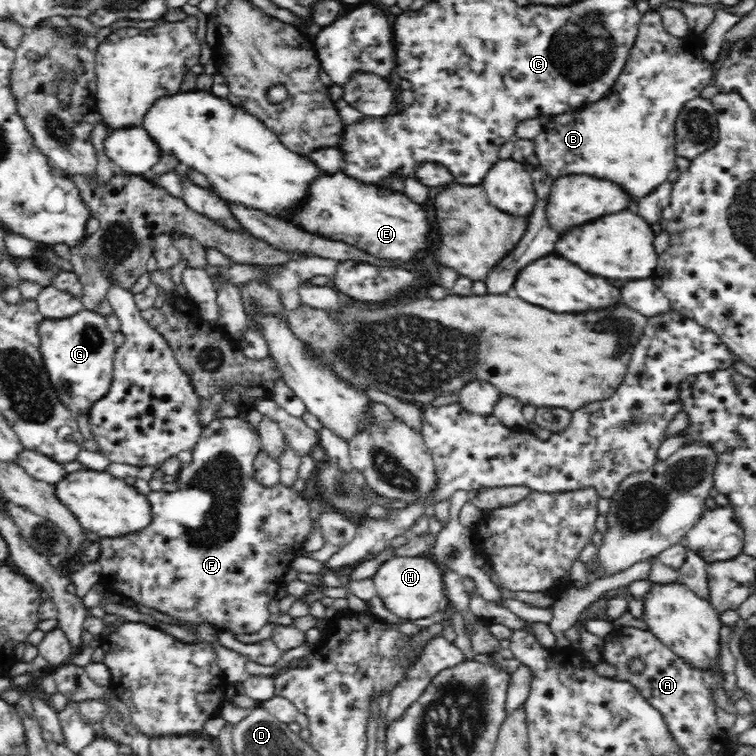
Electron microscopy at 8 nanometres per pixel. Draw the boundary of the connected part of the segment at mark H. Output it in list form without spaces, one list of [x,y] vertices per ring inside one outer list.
[[[429,554],[396,555],[384,560],[373,575],[375,592],[382,599],[386,609],[397,617],[417,619],[430,617],[444,609],[449,601],[445,596],[444,568],[439,566]]]

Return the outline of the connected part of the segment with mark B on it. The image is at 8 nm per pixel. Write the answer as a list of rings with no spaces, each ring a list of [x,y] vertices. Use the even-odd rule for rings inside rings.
[[[646,10],[641,16],[623,71],[616,77],[612,88],[606,91],[606,96],[576,105],[568,109],[568,112],[552,116],[550,122],[554,124],[552,132],[549,126],[533,139],[536,140],[535,155],[540,160],[539,164],[555,178],[578,172],[608,176],[610,180],[616,180],[624,184],[630,192],[634,192],[636,196],[634,200],[652,192],[662,182],[666,182],[669,172],[677,170],[676,124],[680,112],[689,100],[700,97],[705,86],[713,84],[716,65],[704,56],[702,43],[700,32],[689,30],[682,36],[672,35],[664,28],[660,11]]]

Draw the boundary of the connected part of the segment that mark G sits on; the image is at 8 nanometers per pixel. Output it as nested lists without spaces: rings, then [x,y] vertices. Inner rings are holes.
[[[84,308],[70,316],[46,317],[40,323],[39,335],[40,351],[56,393],[73,412],[87,414],[94,401],[108,390],[113,377],[117,348],[106,317]]]

